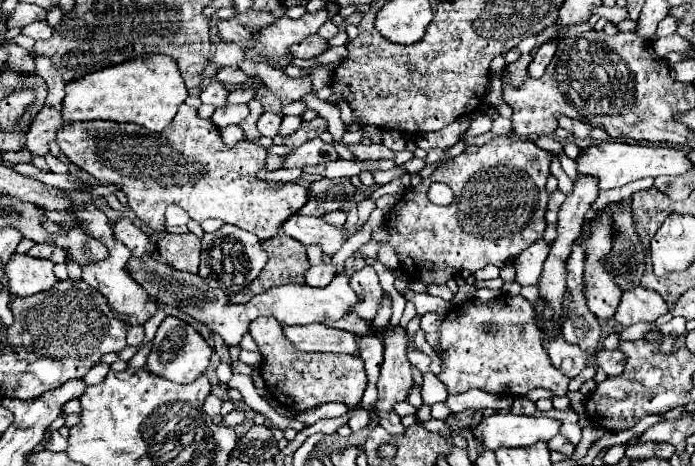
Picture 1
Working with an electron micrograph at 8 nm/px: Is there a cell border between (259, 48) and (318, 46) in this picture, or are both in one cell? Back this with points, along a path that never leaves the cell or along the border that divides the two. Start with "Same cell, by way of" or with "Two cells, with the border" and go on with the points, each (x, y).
Two cells, with the border (289, 56), (288, 49), (294, 43), (299, 43), (300, 41), (306, 39), (306, 37), (310, 37), (310, 35), (317, 34)

